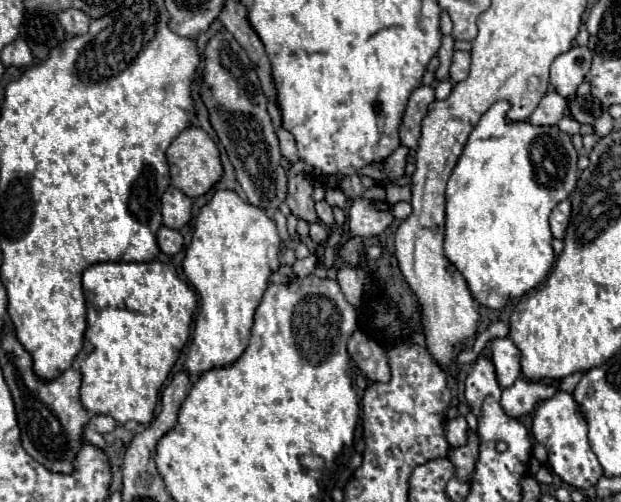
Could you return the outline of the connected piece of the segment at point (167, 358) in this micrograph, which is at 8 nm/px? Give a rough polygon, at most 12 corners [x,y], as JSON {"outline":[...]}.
{"outline":[[160,261],[84,271],[82,405],[148,425],[198,297]]}

